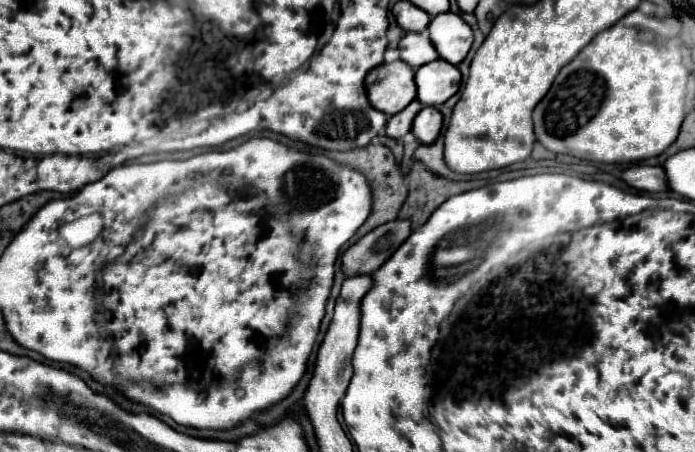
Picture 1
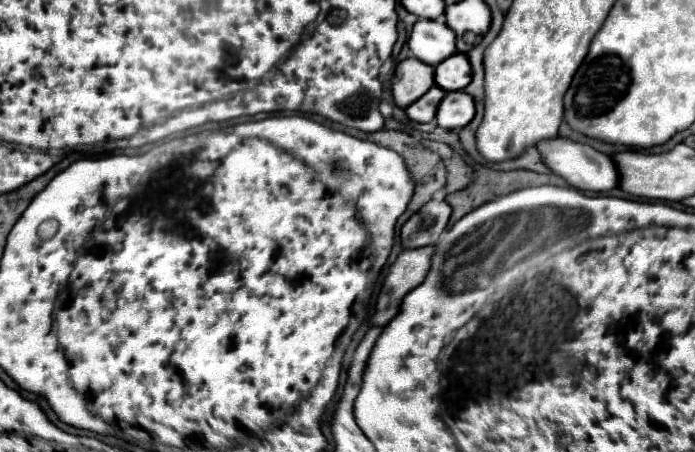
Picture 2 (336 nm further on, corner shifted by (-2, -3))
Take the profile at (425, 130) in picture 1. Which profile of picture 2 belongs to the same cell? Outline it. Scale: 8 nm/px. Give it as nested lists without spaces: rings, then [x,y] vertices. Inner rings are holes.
[[[452,91],[446,93],[446,97],[442,99],[436,113],[436,121],[444,129],[460,129],[474,119],[474,113],[476,109],[474,109],[472,95],[464,91]]]

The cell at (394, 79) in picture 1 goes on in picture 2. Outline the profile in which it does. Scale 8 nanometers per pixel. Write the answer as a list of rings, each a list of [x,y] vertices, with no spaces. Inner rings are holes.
[[[404,59],[392,77],[392,95],[398,107],[406,109],[434,85],[434,67],[420,59]]]

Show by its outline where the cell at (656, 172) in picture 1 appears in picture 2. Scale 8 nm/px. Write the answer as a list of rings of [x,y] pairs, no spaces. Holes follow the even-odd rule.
[[[554,137],[554,139],[548,139],[548,141],[538,141],[536,145],[544,165],[560,175],[562,179],[566,179],[568,185],[580,189],[580,191],[596,191],[596,193],[606,193],[606,191],[612,191],[614,187],[618,187],[618,169],[614,165],[614,161],[592,149],[590,145],[584,145],[584,143],[576,143],[568,137]]]

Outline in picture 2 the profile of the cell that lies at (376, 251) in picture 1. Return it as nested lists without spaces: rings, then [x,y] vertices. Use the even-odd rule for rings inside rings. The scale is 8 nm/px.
[[[432,199],[428,201],[418,213],[414,213],[400,231],[402,247],[414,249],[414,247],[426,247],[436,245],[438,237],[446,229],[452,215],[452,207],[446,201]]]

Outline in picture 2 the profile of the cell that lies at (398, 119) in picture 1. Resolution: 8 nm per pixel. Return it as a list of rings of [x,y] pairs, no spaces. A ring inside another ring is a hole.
[[[434,85],[428,93],[424,93],[418,101],[414,101],[414,103],[406,109],[408,117],[410,117],[412,121],[416,121],[416,123],[430,123],[430,119],[436,117],[436,109],[438,109],[438,105],[440,105],[440,101],[442,101],[444,95],[446,95],[446,93],[444,93],[440,87]]]

